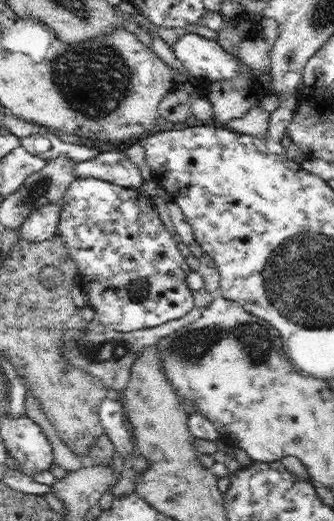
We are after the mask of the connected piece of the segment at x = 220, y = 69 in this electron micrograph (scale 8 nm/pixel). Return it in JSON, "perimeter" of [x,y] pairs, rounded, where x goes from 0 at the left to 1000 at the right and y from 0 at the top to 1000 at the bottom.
{"perimeter":[[[560,61],[509,90],[515,102],[587,154],[659,157],[713,138],[713,117],[650,77]]]}

